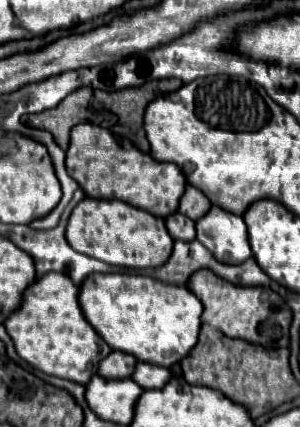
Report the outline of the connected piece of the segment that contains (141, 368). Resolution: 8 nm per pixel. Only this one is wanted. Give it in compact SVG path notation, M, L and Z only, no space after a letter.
M139 362L135 372L133 372L133 380L143 386L145 390L151 390L151 388L163 388L169 378L171 378L171 370L169 368L163 368L163 366L153 366L153 364L147 364L147 362Z

